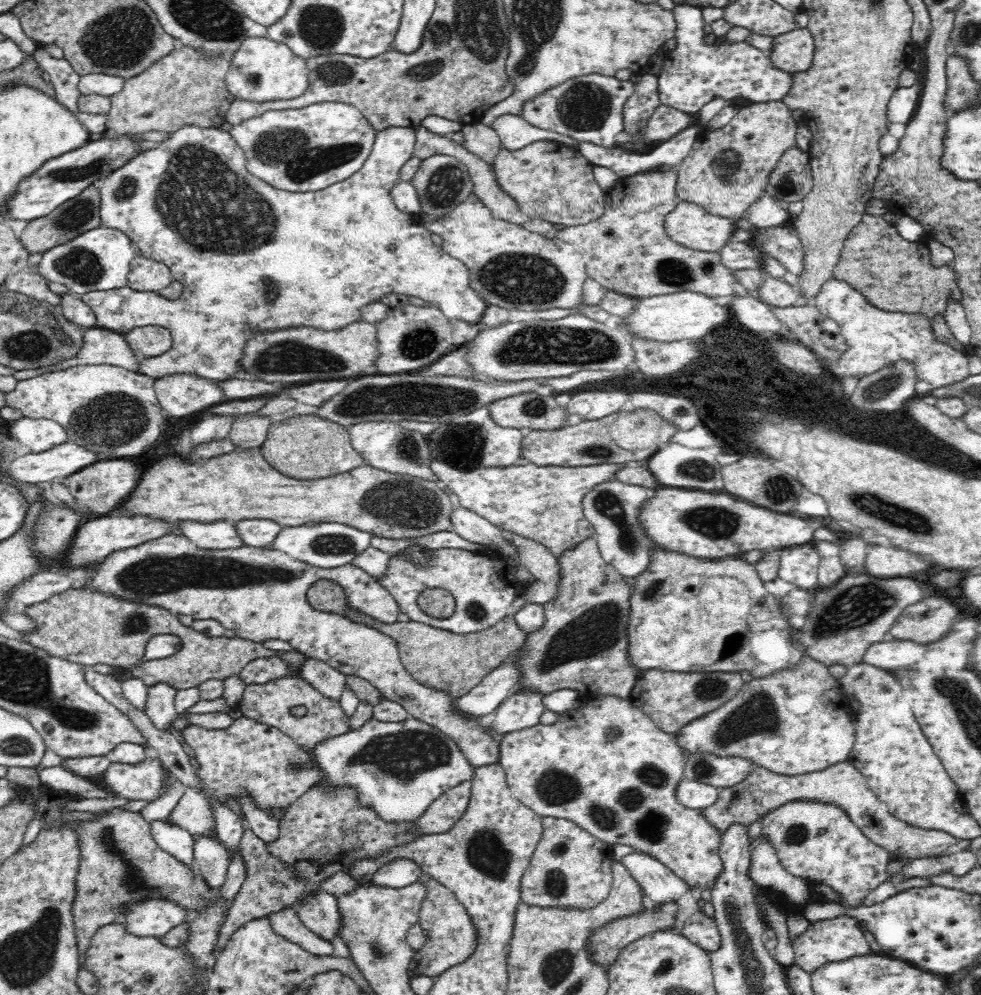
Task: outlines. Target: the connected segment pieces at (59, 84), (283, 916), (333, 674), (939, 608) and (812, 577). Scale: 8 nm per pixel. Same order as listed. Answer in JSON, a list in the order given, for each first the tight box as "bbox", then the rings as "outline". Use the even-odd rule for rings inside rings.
[{"bbox":[33,48,81,116],"outline":[[[38,48],[33,58],[36,59],[38,66],[50,75],[50,82],[56,89],[59,103],[77,116],[80,113],[78,99],[81,97],[79,92],[81,76],[73,70],[72,65],[66,59],[53,58],[45,49]]]},{"bbox":[267,907,334,956],"outline":[[[293,907],[282,909],[280,912],[267,915],[267,917],[271,920],[272,928],[277,934],[299,944],[309,954],[317,954],[318,956],[334,954],[332,941],[326,940],[306,928]]]},{"bbox":[300,659,346,700],"outline":[[[307,659],[300,675],[326,699],[340,700],[345,686],[346,675],[338,669],[316,659]]]},{"bbox":[887,597,960,645],"outline":[[[926,597],[907,606],[889,630],[887,637],[929,645],[945,637],[960,618],[960,610],[944,598]]]},{"bbox":[778,542,820,589],"outline":[[[812,542],[782,548],[778,552],[778,578],[802,589],[817,588],[820,557]]]}]

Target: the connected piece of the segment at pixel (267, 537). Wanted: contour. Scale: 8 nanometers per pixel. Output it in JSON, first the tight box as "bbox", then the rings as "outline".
{"bbox":[238,519,282,548],"outline":[[[268,519],[240,520],[238,533],[245,545],[254,548],[270,547],[282,532],[282,525]]]}

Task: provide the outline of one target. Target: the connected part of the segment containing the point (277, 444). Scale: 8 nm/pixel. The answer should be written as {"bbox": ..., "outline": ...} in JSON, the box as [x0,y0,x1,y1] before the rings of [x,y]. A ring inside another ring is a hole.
{"bbox":[261,414,366,480],"outline":[[[297,414],[271,424],[261,453],[270,466],[298,480],[334,476],[366,464],[365,458],[352,446],[346,427],[317,414]]]}

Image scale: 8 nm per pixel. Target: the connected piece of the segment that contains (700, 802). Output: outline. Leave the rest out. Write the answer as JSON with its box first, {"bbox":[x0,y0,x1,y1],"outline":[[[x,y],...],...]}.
{"bbox":[676,779,722,810],"outline":[[[682,779],[678,784],[676,798],[688,808],[702,810],[716,804],[722,788],[692,779]]]}

